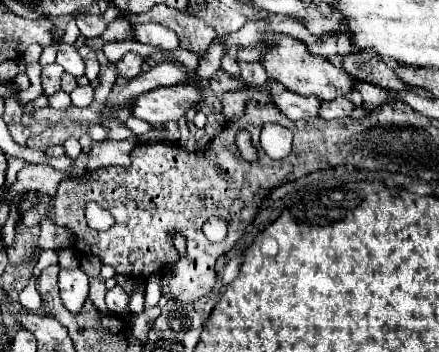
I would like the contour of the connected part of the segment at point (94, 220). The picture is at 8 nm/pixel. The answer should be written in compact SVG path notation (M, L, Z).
M95 201L87 202L85 218L87 218L87 224L91 228L95 228L95 230L107 230L113 224L113 216L105 208L101 208L101 205Z

